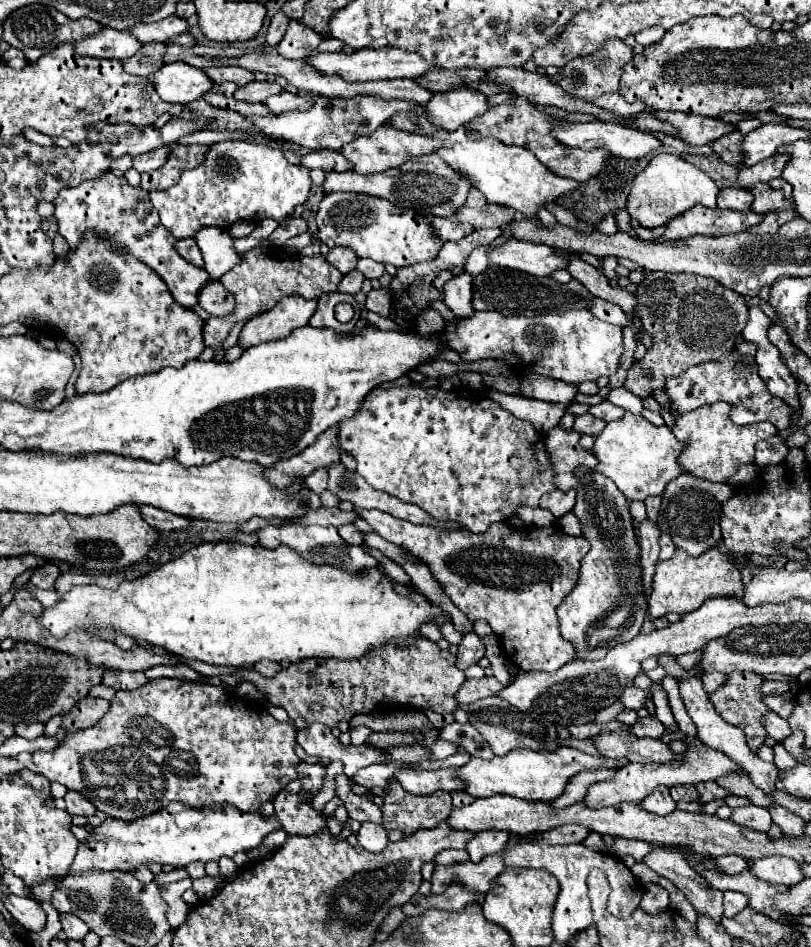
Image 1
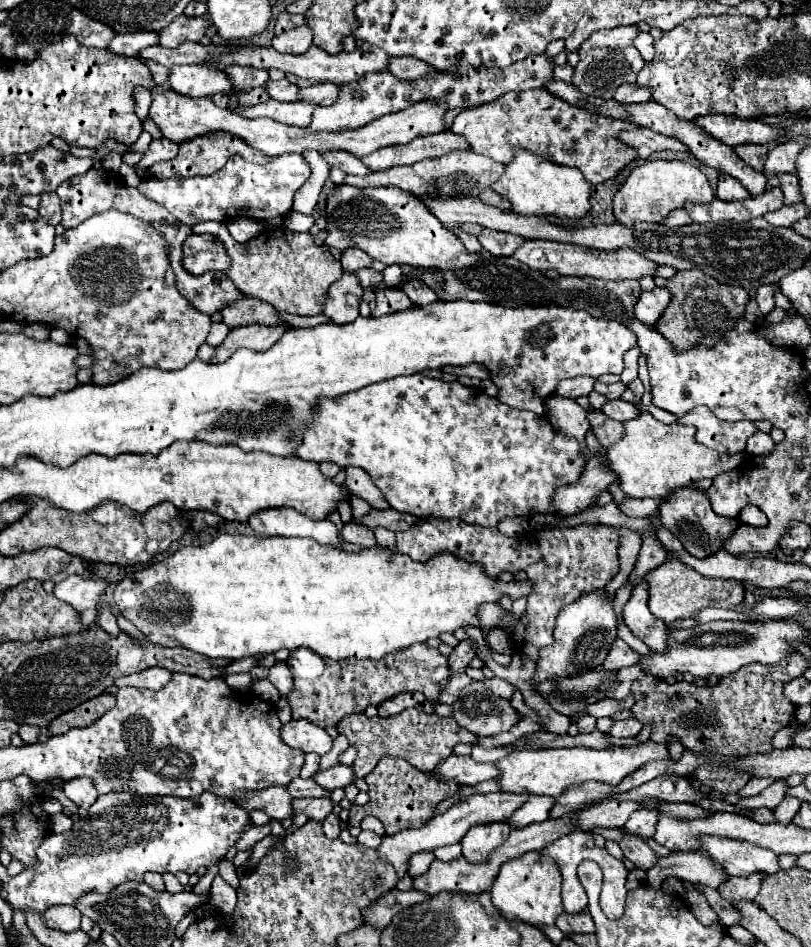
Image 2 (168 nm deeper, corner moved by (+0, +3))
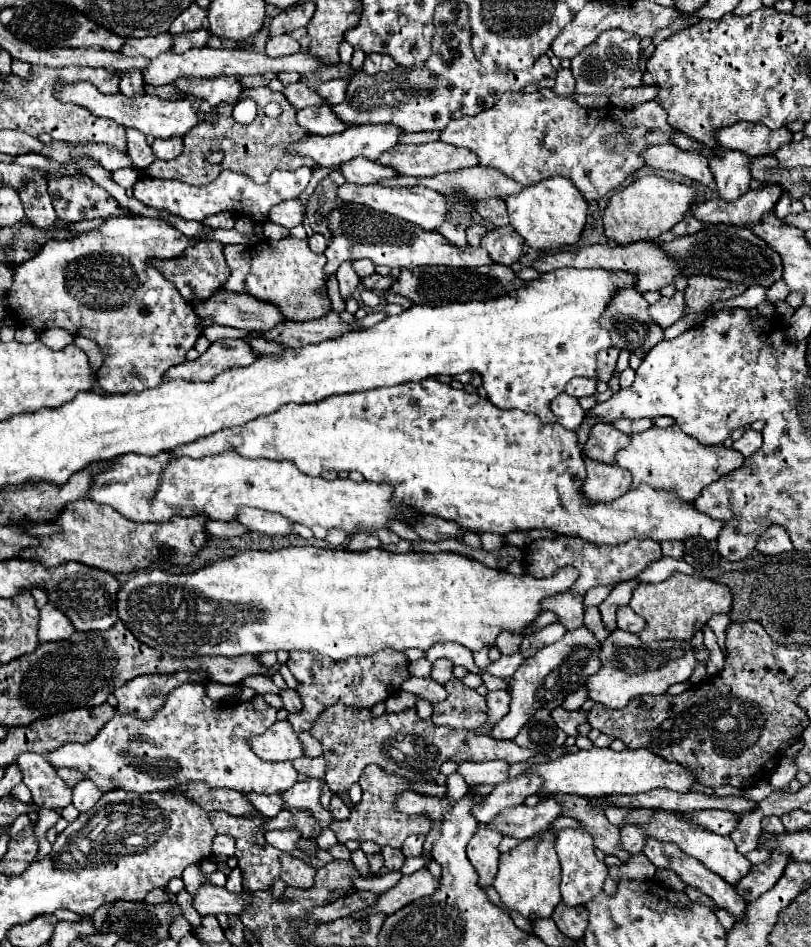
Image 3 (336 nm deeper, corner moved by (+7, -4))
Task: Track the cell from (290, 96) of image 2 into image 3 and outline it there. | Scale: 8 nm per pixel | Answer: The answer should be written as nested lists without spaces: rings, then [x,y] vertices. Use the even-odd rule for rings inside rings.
[[[302,81],[286,85],[282,93],[288,99],[288,103],[296,109],[304,109],[304,107],[310,107],[310,105],[322,105],[318,95],[314,91],[310,91]]]

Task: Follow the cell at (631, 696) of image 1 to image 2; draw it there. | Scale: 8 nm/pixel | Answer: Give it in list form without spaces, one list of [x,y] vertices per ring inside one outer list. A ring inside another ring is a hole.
[[[627,696],[625,700],[609,700],[609,698],[605,698],[605,700],[599,700],[597,704],[591,704],[589,708],[585,708],[585,712],[581,712],[581,716],[585,716],[585,714],[589,714],[589,716],[595,716],[595,718],[603,718],[603,716],[611,716],[611,714],[615,714],[617,710],[623,710],[623,708],[631,708],[633,706],[633,700],[631,700],[631,696]]]

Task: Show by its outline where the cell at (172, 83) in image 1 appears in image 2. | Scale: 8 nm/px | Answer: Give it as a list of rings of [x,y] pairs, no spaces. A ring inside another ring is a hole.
[[[191,64],[191,66],[173,66],[169,86],[175,92],[185,96],[201,98],[213,94],[233,94],[233,86],[229,76],[223,70],[207,66],[207,64]]]

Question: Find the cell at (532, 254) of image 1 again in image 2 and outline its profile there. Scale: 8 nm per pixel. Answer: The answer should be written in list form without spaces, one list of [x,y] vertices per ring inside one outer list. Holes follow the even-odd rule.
[[[527,240],[517,252],[515,258],[527,264],[531,270],[557,270],[563,276],[593,276],[601,280],[639,280],[643,276],[653,276],[657,272],[657,264],[651,260],[645,260],[645,256],[639,256],[639,252],[633,252],[629,248],[619,250],[595,250],[585,248],[577,244],[563,244],[553,240]]]

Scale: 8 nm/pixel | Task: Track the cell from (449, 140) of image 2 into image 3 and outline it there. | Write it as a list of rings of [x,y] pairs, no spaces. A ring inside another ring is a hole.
[[[444,141],[424,145],[398,145],[378,159],[380,165],[392,167],[398,175],[434,177],[446,171],[458,171],[478,165],[478,157],[464,147],[454,147]]]

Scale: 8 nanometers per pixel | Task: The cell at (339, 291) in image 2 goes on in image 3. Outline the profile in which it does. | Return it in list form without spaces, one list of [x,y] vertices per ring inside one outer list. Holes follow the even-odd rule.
[[[346,261],[346,263],[340,265],[340,269],[336,271],[336,277],[338,277],[338,283],[340,283],[340,295],[346,301],[348,297],[352,297],[352,291],[358,287],[360,277],[354,273],[350,261]]]

